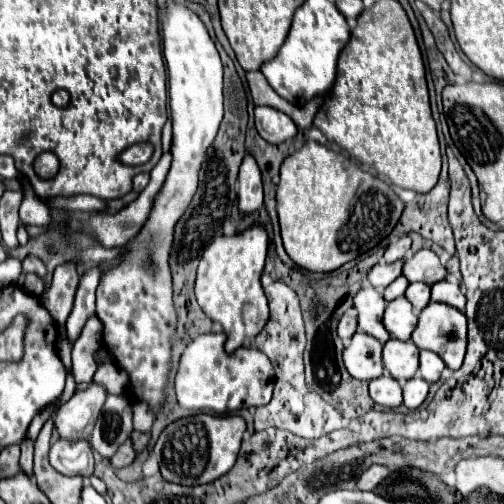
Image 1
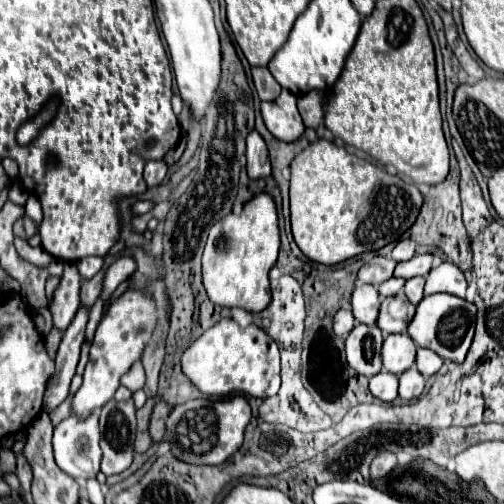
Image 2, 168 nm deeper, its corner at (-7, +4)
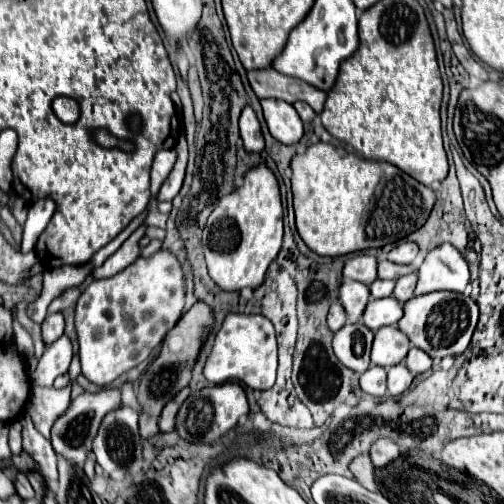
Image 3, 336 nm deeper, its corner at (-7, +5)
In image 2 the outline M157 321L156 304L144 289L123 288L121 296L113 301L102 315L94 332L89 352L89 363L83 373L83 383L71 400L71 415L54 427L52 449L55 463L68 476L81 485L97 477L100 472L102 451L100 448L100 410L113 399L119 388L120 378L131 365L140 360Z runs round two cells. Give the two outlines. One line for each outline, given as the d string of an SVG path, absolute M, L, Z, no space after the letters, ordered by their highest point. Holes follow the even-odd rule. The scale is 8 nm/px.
M123 288L121 296L113 301L109 310L102 315L94 332L89 352L89 363L83 373L83 383L71 400L71 415L81 421L100 413L103 406L113 399L119 388L120 378L131 365L140 360L157 321L156 304L144 289Z
M92 413L92 416L81 421L77 416L70 415L55 426L52 433L52 449L55 463L63 472L66 472L68 476L72 476L81 485L86 480L96 478L97 473L100 472L102 451L100 448L98 417L98 413Z

